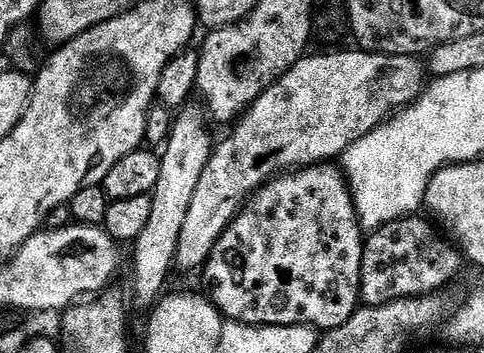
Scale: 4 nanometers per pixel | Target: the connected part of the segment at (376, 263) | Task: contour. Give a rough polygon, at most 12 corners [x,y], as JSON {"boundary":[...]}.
{"boundary":[[426,217],[366,235],[366,305],[427,294],[458,276],[460,251]]}

